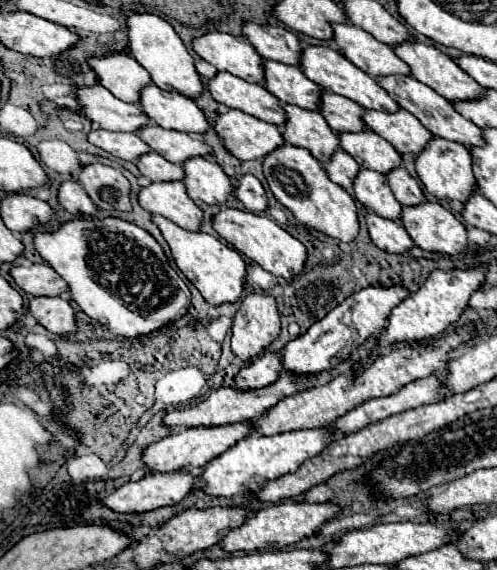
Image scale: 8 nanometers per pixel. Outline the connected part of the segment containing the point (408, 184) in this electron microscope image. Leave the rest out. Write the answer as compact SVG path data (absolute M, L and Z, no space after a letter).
M397 168L397 170L389 172L387 180L389 180L389 186L391 186L395 198L403 206L417 206L425 200L425 194L423 194L419 182L405 168Z

